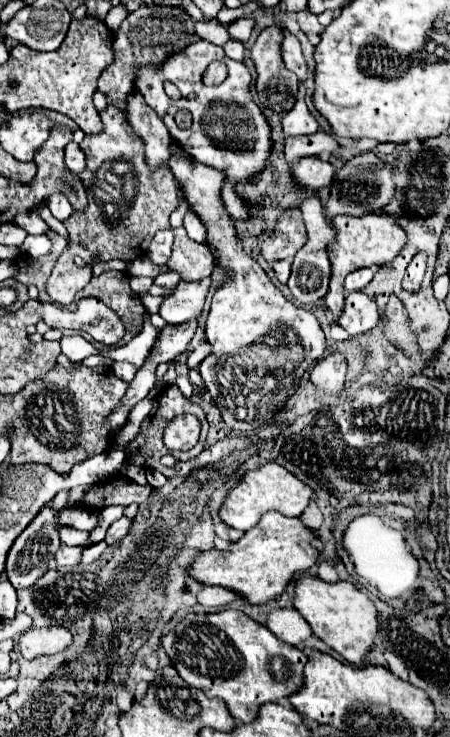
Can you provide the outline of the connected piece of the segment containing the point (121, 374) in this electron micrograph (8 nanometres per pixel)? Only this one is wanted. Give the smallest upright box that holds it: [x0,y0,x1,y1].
[113,362,137,382]

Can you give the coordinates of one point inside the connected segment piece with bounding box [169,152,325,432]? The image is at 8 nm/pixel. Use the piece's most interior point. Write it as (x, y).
(253, 386)

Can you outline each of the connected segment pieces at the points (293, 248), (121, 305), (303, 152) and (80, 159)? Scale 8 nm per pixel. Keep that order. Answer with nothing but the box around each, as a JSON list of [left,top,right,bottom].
[[261,210,305,262],[77,270,145,346],[285,132,339,164],[65,142,85,172]]

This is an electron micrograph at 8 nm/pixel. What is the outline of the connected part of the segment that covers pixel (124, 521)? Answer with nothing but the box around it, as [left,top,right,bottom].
[105,518,133,546]

